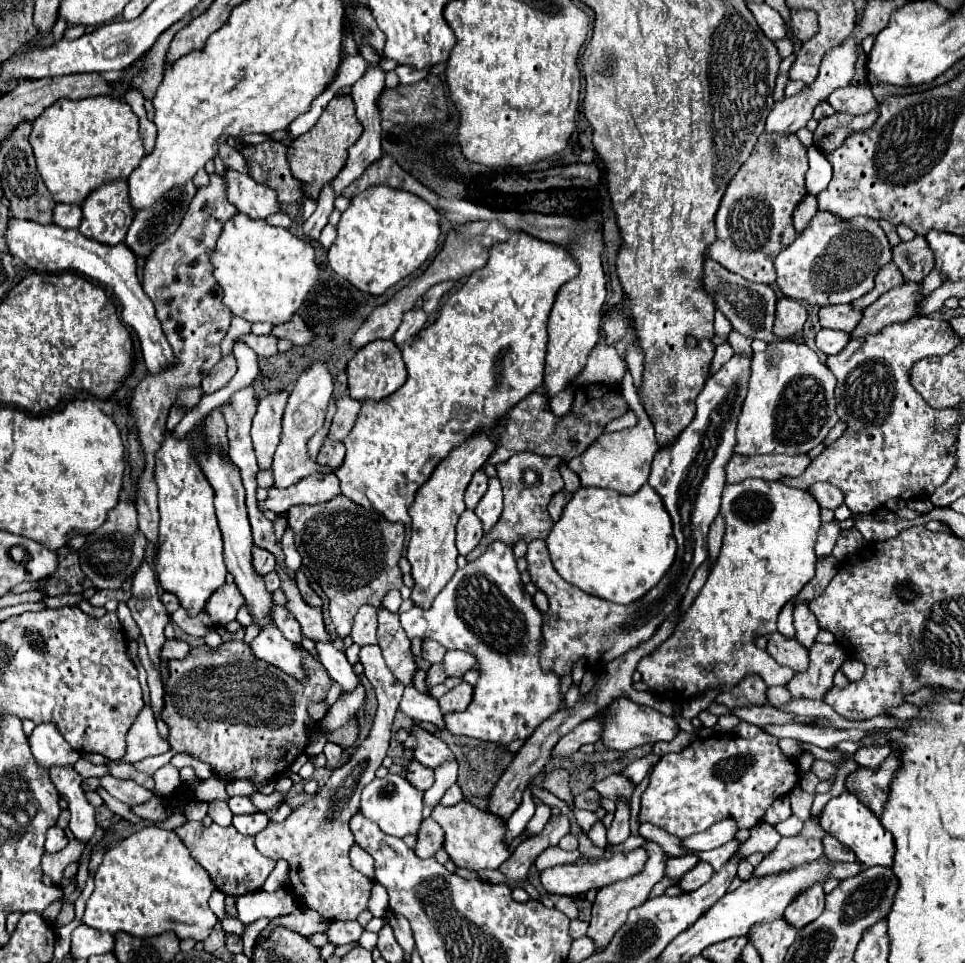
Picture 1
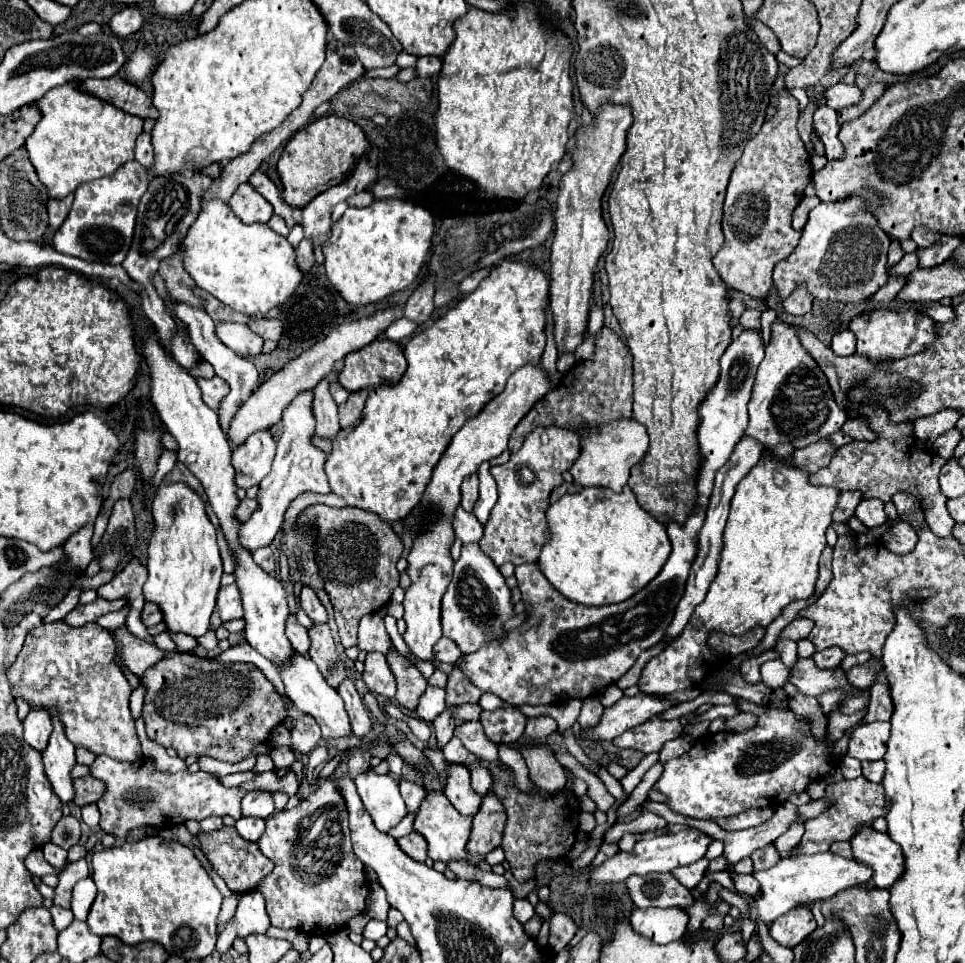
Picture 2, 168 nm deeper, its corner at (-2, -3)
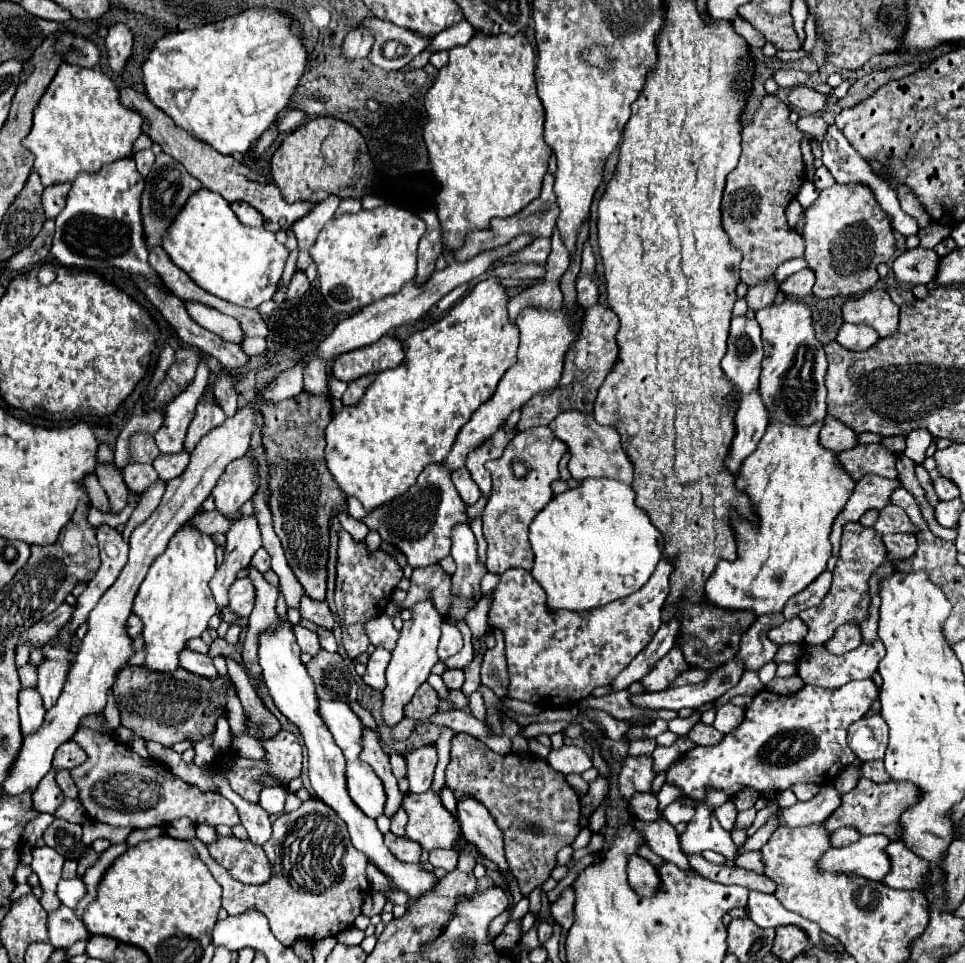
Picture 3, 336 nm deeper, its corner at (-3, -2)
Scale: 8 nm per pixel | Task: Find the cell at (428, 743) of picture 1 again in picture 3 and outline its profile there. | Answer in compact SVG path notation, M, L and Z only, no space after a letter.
M462 797L458 799L458 821L464 833L464 839L474 843L478 847L478 851L494 861L502 875L506 875L508 871L508 863L504 859L504 845L502 845L502 833L498 831L492 815L488 813L488 809L482 803L476 803L476 799Z

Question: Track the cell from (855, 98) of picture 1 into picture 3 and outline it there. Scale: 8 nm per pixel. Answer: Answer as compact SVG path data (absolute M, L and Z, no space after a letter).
M800 85L800 87L792 89L788 101L790 101L790 107L804 109L808 113L820 113L826 107L826 103L828 103L828 95L826 93L818 93L812 87Z

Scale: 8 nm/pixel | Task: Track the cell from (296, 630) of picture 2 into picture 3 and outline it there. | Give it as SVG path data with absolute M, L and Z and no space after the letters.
M296 625L294 627L294 635L296 635L296 641L298 641L298 645L300 645L302 651L306 651L310 655L318 653L320 643L318 643L318 637L316 637L314 631L310 631L310 629L302 627L302 625Z

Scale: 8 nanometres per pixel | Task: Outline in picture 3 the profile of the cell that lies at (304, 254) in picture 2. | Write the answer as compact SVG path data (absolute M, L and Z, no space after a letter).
M304 271L294 273L294 277L290 281L290 289L288 289L288 299L294 299L294 297L304 295L308 291L308 287L310 287L310 281L308 281L306 273Z

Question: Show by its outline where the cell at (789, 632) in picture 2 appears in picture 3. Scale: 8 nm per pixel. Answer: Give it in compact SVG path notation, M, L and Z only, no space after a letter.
M794 617L790 621L784 621L780 627L774 627L768 631L768 639L784 645L784 643L804 643L804 637L808 633L808 625L802 623L800 617Z

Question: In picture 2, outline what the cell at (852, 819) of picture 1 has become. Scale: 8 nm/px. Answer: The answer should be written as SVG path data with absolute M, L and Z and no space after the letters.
M865 826L851 838L851 844L855 858L873 868L873 882L879 888L891 888L905 872L905 856L901 846L895 844L889 834L881 834L871 826Z

